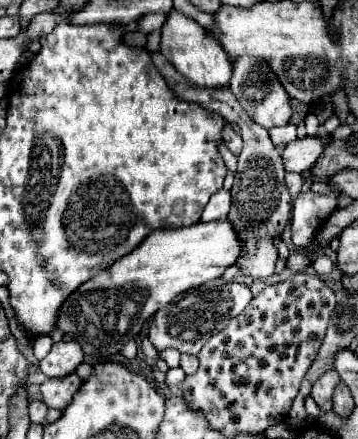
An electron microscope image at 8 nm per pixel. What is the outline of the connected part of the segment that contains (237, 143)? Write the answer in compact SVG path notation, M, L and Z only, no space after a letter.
M226 123L222 129L222 138L228 149L236 156L239 156L243 147L243 141L229 123Z

